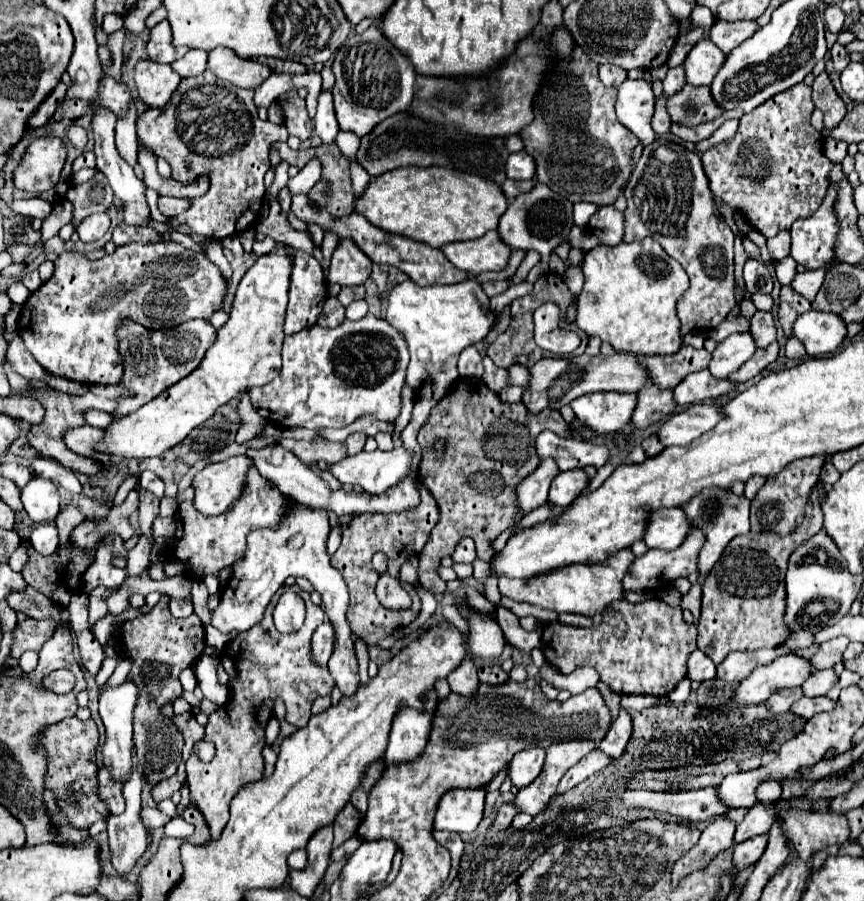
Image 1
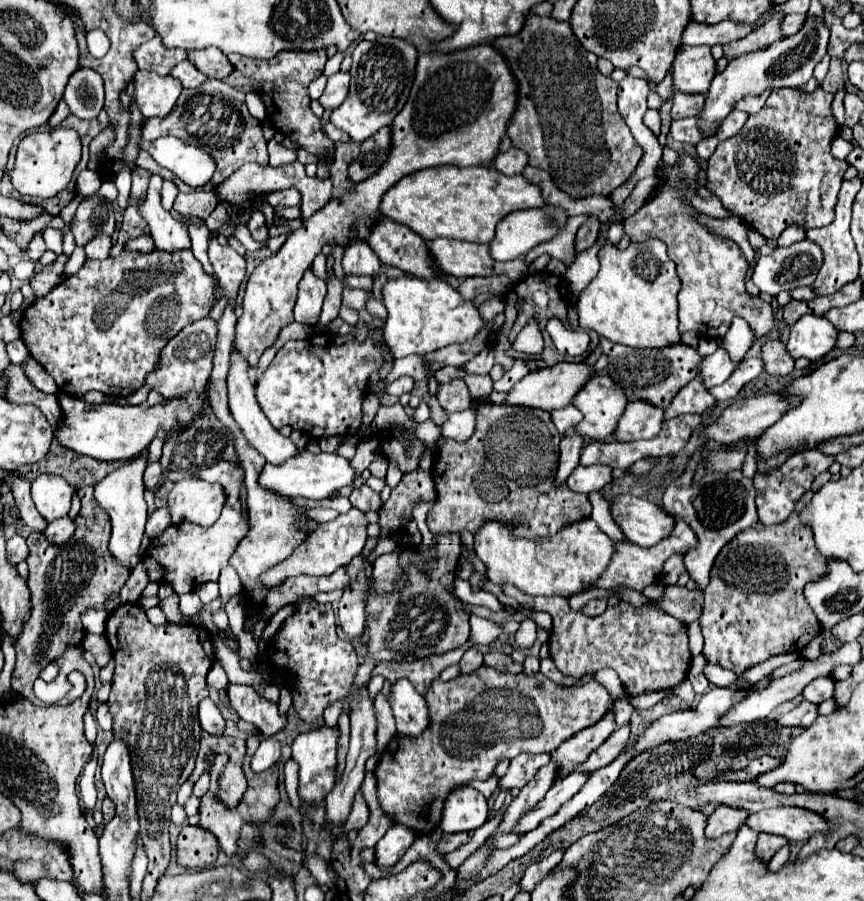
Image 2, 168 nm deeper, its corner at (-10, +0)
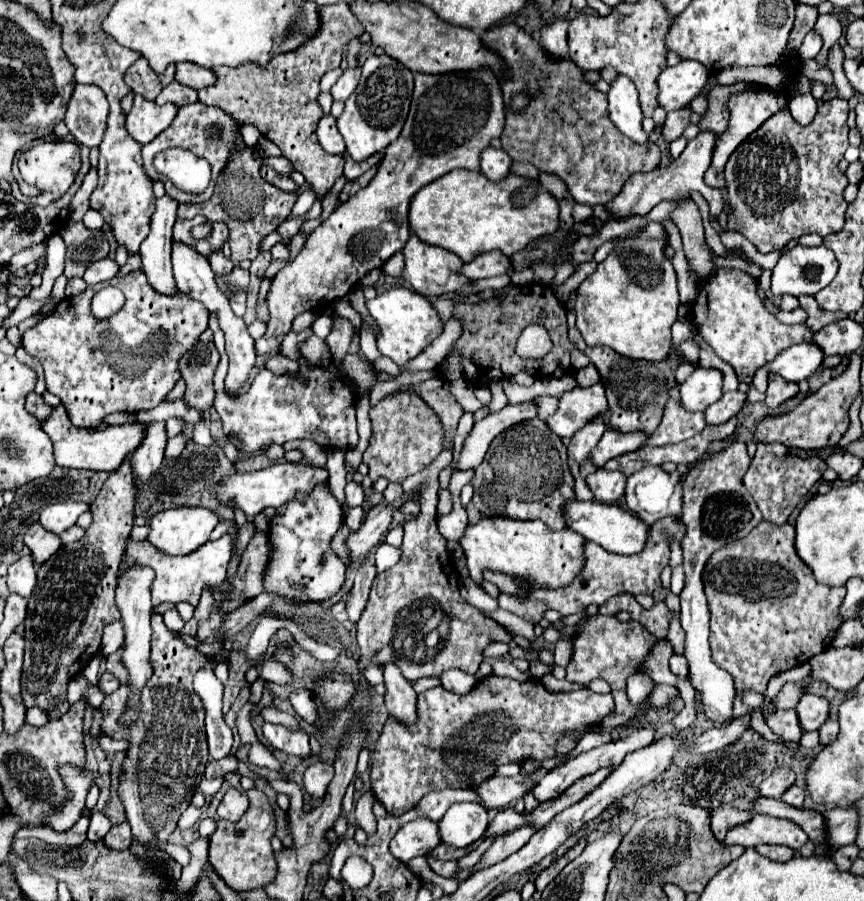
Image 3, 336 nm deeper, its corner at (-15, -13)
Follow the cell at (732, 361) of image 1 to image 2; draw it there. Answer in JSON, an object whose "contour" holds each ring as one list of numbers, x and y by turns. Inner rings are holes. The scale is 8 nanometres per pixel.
{"contour":[[719,347,715,353,703,357,703,363,699,363,699,371,697,377,703,381,703,385,707,389,721,385,723,381,729,379,729,375,737,369,737,365,729,359,727,351,723,347]]}

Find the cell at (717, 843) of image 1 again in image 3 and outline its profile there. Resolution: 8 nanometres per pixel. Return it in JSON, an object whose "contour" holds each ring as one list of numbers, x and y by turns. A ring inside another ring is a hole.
{"contour":[[728,804,714,808,712,810,712,834,716,836,716,840,722,842,730,828,744,824,750,818,752,818,752,812,744,812,744,810,738,810,734,806,728,806]]}

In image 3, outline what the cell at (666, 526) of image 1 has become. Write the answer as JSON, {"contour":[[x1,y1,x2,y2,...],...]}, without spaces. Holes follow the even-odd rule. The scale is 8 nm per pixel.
{"contour":[[574,500,572,504,566,504,566,524,574,532,580,532,584,538,600,544,608,552,616,554,638,554,644,550,648,536,650,536,650,526,644,524,636,514,630,510,620,508,618,504,604,504,604,502,580,502]]}

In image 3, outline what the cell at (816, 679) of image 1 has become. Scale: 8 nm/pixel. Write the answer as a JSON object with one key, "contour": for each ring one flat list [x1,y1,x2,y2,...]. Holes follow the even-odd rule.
{"contour":[[804,694,796,706,796,712,800,716,800,726,804,728,804,732,810,732,810,730,818,730,826,722,830,704,822,696]]}

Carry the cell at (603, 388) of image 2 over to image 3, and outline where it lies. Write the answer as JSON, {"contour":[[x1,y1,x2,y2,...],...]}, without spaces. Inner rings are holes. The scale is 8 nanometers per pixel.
{"contour":[[594,384,588,388,574,388,560,398,558,412,548,420,548,426,560,438,572,438,580,428,584,428,592,418,606,416,608,400,602,384]]}

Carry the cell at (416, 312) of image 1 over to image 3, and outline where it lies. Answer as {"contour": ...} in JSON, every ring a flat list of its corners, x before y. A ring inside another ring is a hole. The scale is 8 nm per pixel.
{"contour":[[402,286,390,288,384,294,378,294,374,300,366,300,366,306,380,326,378,350,392,358,398,366,406,366,410,360,414,360,444,330,444,322,432,302,426,296]]}

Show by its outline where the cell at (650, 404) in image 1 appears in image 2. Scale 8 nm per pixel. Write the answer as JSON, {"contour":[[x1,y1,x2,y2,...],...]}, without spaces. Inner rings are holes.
{"contour":[[631,401,621,419,619,427,615,427,617,441,637,441,637,439,653,439,663,425,663,409,653,407,645,401]]}

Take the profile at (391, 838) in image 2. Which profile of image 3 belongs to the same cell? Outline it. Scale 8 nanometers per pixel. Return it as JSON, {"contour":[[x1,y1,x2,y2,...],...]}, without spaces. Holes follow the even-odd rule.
{"contour":[[412,820,404,824,390,842,390,852,396,860,408,862,416,856,426,856,432,848,440,844,438,824,432,820]]}

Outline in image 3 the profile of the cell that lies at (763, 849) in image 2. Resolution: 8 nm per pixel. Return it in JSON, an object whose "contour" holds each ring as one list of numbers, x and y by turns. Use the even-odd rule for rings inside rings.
{"contour":[[756,846,756,850,762,854,762,856,768,856,770,860,776,860,776,862,788,862,794,854,792,848,788,846]]}

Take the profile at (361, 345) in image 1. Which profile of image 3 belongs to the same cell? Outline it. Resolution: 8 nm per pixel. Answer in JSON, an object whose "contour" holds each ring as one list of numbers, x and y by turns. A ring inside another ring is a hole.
{"contour":[[215,315,209,317,208,327,213,332,212,342,220,355,214,375,214,409,222,418,224,432,236,434,242,440,242,452,254,454,272,442,284,444,296,438,314,440,326,450,352,450,358,444,356,396,350,382,346,384,342,376,336,376,326,368,314,364,300,364,298,376,276,376,270,370,260,370,248,392,240,394,238,398,230,398,224,392,224,380,228,371,225,338]]}

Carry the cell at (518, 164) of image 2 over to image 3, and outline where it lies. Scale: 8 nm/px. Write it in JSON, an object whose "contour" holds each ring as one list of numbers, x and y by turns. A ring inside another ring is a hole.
{"contour":[[490,146,480,156,480,170,492,182,504,180,510,174,510,168,512,168,512,158,504,150,496,150]]}

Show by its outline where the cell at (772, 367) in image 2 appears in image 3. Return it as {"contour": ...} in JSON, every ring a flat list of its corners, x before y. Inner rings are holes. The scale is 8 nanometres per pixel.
{"contour":[[770,376,770,382,768,382,768,390,766,390,766,404,770,408,776,408,780,406,784,400,788,400,790,396,796,396,799,392,797,383,786,382,784,378,780,376]]}

